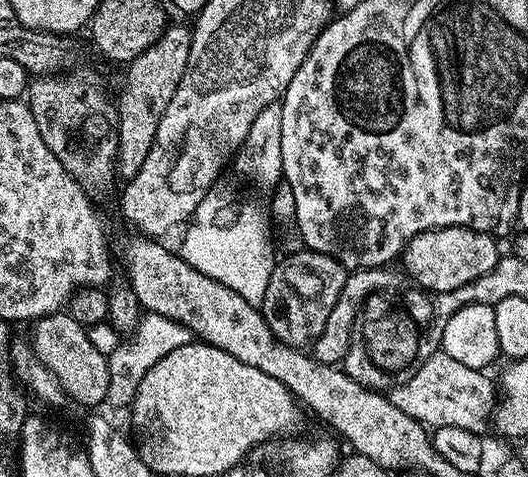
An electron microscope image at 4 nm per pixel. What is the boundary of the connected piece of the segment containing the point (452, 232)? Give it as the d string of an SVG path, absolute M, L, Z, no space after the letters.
M441 227L413 238L403 249L401 262L418 288L432 295L448 293L493 271L501 256L499 245L490 233L478 233L465 227Z

